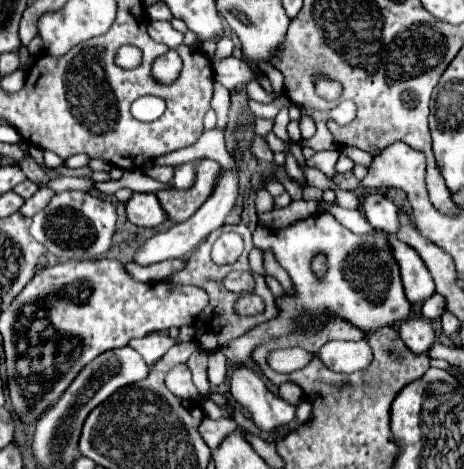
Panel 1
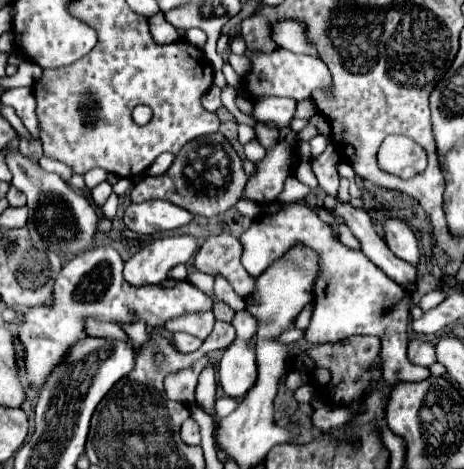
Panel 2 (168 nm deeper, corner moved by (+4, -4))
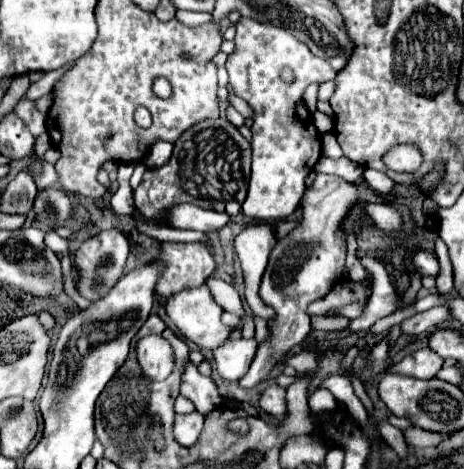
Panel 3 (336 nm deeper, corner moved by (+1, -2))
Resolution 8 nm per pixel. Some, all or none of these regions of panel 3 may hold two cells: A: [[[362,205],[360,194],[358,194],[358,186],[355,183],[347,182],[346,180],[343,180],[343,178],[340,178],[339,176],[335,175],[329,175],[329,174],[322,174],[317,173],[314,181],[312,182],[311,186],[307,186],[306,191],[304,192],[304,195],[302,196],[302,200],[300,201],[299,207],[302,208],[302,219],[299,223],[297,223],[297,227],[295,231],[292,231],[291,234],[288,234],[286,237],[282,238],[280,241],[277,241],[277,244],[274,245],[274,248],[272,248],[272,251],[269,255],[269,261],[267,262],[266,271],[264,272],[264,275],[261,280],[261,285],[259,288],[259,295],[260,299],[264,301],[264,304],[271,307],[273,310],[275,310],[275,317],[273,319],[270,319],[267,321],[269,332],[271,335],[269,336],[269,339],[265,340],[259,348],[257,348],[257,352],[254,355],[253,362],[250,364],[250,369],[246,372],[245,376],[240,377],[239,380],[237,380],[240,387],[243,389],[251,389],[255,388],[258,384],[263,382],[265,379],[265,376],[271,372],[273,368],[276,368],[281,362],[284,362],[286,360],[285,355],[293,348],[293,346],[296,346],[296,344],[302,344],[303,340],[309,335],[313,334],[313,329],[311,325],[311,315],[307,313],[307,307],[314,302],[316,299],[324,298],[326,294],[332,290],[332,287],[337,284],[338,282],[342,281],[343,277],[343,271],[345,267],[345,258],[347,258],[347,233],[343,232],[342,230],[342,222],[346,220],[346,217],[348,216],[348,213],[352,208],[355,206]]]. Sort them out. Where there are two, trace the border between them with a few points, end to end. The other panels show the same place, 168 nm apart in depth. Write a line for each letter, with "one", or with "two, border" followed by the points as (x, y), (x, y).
A: one

